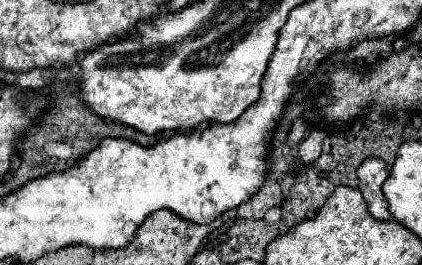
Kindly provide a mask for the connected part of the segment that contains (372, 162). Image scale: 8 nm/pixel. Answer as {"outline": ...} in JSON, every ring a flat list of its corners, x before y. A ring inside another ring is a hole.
{"outline":[[368,157,368,159,362,161,362,165,356,169,356,173,358,173,358,179,360,179,358,189,362,191,370,213,376,219,392,219,390,209,388,209,388,201,384,199,382,189,380,189,382,183,386,181,386,177,388,177,386,163,378,157]]}

